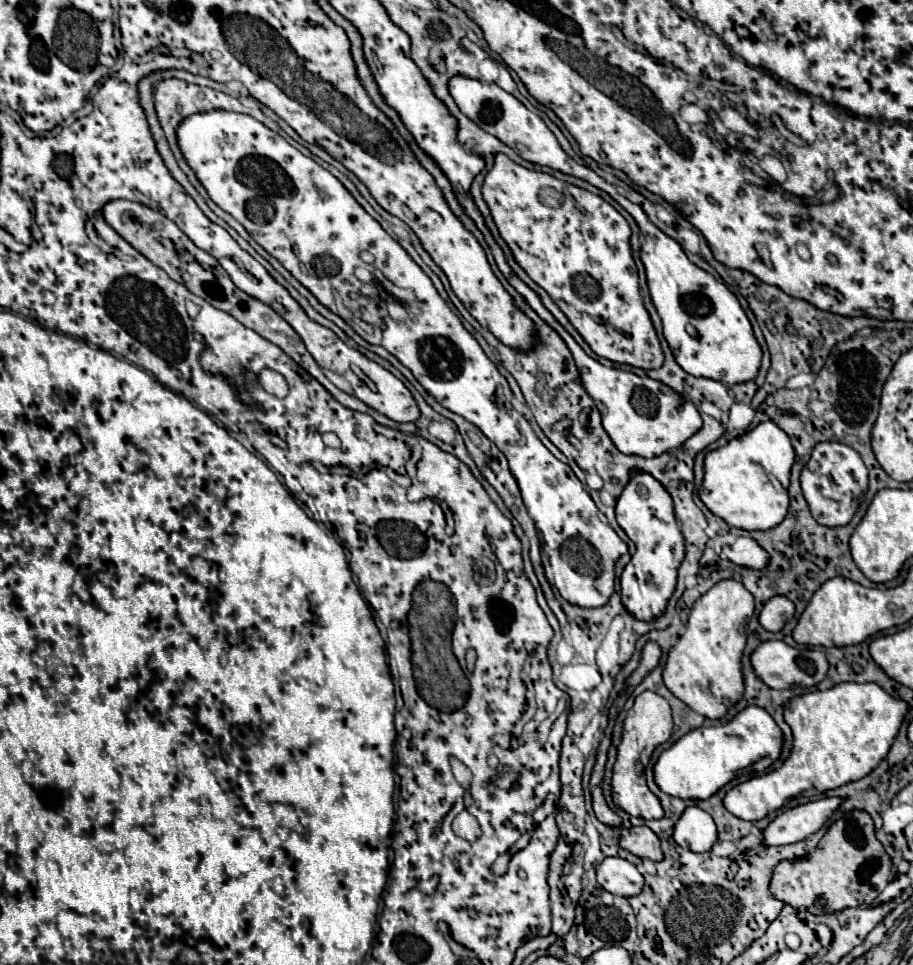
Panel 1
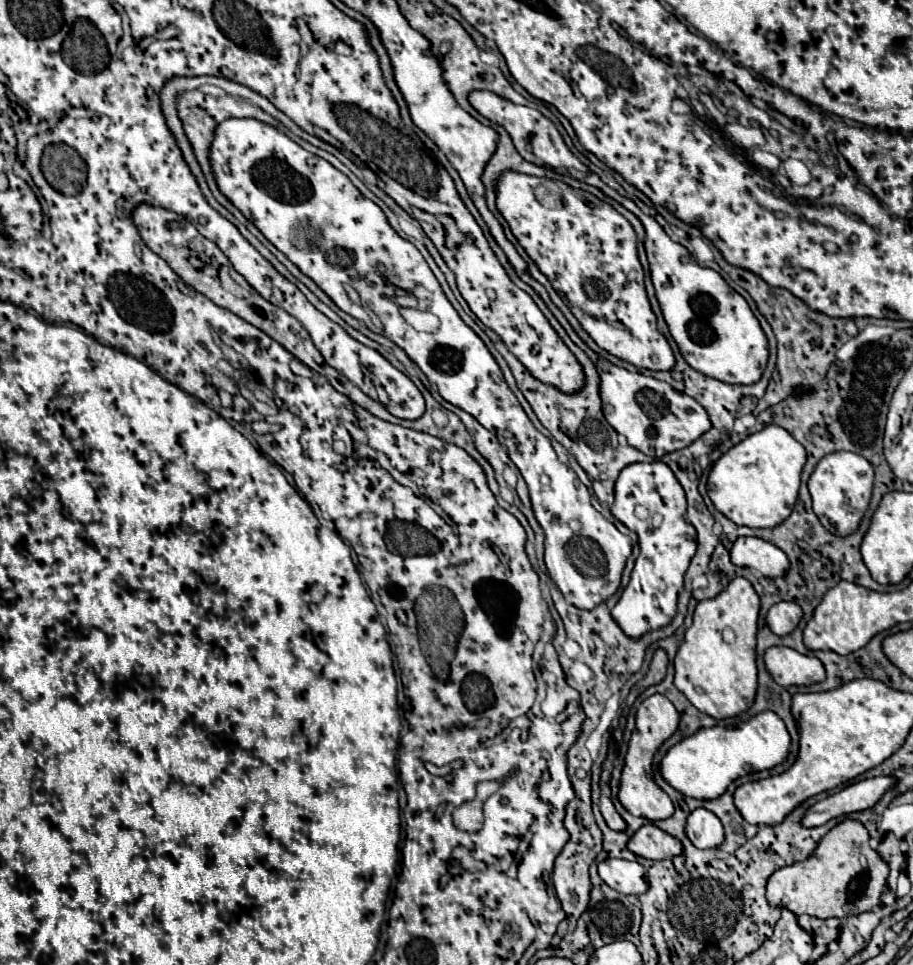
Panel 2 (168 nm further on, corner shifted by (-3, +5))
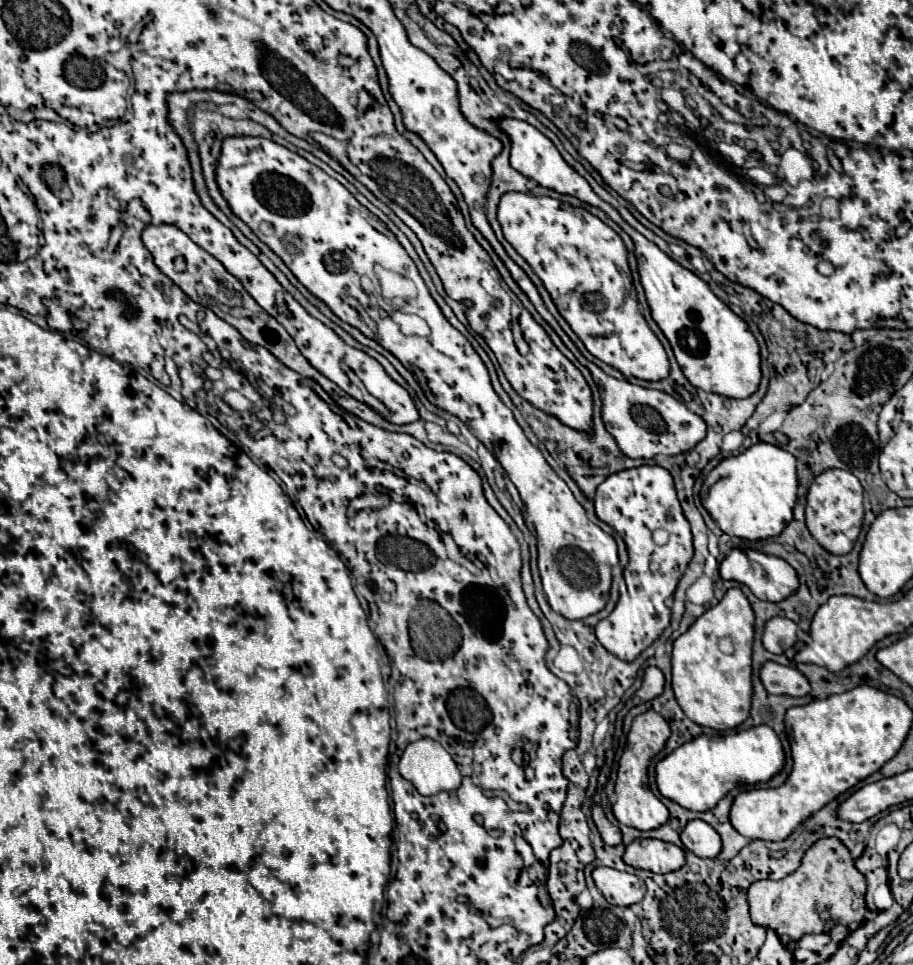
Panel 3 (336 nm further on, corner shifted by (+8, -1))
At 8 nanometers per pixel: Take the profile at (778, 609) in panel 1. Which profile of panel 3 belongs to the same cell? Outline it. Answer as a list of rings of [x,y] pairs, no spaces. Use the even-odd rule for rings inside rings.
[[[772,617],[766,621],[762,643],[770,653],[782,653],[796,643],[796,631],[798,625],[792,623],[792,619]]]

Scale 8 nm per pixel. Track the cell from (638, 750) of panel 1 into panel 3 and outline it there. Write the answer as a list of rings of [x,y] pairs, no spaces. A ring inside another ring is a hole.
[[[652,709],[634,717],[634,723],[628,733],[628,741],[624,753],[620,757],[618,779],[616,779],[616,803],[612,805],[614,817],[628,827],[636,827],[640,831],[656,829],[668,821],[668,809],[658,801],[658,797],[648,789],[648,763],[650,759],[666,745],[670,737],[670,727],[664,717]]]

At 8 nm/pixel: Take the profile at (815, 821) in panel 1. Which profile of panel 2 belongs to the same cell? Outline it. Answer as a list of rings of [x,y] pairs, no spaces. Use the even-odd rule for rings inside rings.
[[[871,777],[863,781],[855,781],[847,787],[843,787],[839,793],[829,795],[827,799],[815,803],[805,819],[803,825],[817,827],[823,825],[835,817],[855,813],[855,811],[867,811],[875,807],[875,803],[893,787],[897,785],[895,777]]]

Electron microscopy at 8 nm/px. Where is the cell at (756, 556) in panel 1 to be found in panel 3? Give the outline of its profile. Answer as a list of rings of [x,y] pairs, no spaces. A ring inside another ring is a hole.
[[[732,549],[720,563],[720,577],[746,585],[762,601],[782,601],[798,587],[796,571],[784,559],[754,549]]]

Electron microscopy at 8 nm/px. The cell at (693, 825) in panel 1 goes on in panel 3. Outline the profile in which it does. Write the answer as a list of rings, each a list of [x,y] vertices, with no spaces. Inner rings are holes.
[[[700,819],[688,821],[688,825],[680,833],[680,839],[684,847],[698,857],[716,857],[722,849],[720,835],[706,821]]]

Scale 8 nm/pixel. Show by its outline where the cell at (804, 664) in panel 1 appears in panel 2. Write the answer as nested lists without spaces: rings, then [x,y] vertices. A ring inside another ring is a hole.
[[[771,647],[765,653],[765,667],[773,681],[789,685],[815,685],[825,679],[825,669],[817,657],[807,657],[789,647]]]

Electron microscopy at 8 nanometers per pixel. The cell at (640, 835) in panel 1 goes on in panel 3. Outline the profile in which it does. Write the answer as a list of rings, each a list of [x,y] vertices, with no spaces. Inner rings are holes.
[[[634,839],[630,845],[626,845],[622,859],[626,865],[638,869],[668,873],[684,865],[684,851],[672,843],[664,843],[658,839]]]

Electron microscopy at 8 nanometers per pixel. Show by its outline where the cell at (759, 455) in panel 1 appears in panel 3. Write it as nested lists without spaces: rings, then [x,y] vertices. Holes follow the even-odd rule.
[[[756,443],[746,451],[722,459],[706,477],[702,485],[702,505],[726,535],[742,539],[766,539],[780,535],[792,519],[796,505],[796,459],[788,451]]]

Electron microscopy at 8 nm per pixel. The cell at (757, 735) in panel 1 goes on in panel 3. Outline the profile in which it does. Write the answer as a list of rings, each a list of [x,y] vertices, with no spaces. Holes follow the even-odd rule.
[[[756,725],[730,735],[698,735],[680,745],[656,765],[656,785],[664,797],[690,811],[712,809],[740,783],[754,785],[772,779],[784,765],[778,735],[768,725]]]

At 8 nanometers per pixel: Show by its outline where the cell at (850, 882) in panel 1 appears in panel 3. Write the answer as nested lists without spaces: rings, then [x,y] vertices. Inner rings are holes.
[[[838,837],[816,841],[800,867],[778,881],[756,881],[748,889],[750,917],[756,925],[772,927],[778,935],[800,939],[806,933],[828,933],[834,925],[864,921],[866,877],[856,869],[854,857]]]

